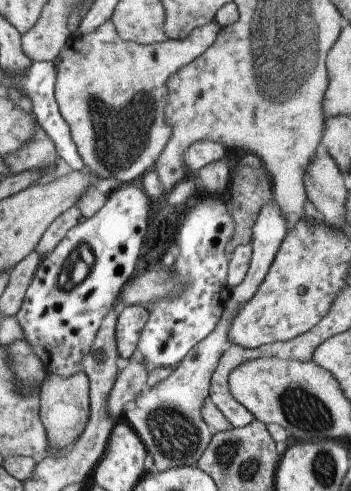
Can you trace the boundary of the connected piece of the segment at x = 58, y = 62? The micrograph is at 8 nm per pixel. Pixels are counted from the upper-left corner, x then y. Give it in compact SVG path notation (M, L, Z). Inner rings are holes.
M111 18L86 36L70 36L54 60L57 70L55 99L60 112L71 130L71 137L85 162L86 170L100 178L114 176L125 184L137 182L151 170L171 137L171 127L165 121L167 105L167 80L185 64L203 54L216 40L220 30L214 20L195 28L185 39L168 39L161 43L140 45L122 41Z

